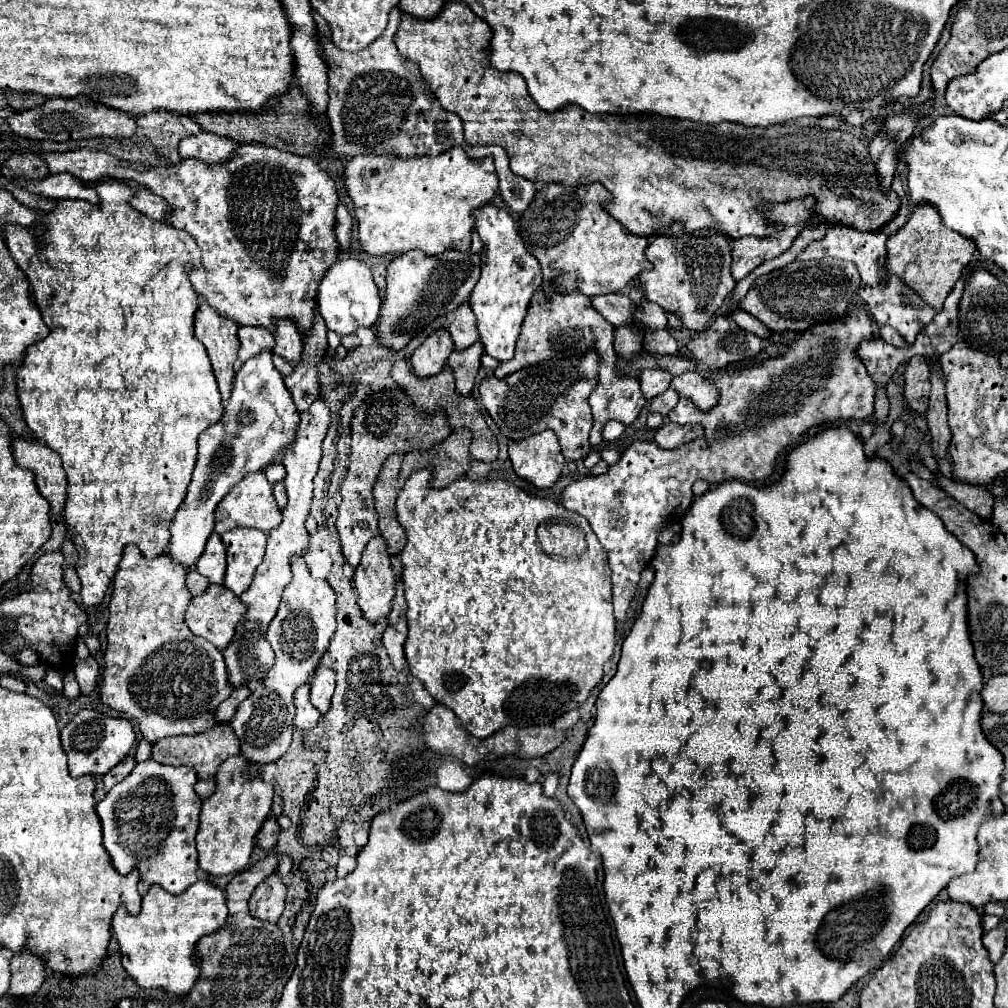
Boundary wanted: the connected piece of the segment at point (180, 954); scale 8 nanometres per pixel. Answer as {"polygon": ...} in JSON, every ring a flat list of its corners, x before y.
{"polygon":[[197,880,179,896,167,894,161,890,161,886,153,886,143,898,139,916,117,910,113,918,113,934,121,948,121,964,139,988,163,990,171,996,185,996,199,976,195,954,197,942,203,936,223,928,225,918,225,894,207,880]]}

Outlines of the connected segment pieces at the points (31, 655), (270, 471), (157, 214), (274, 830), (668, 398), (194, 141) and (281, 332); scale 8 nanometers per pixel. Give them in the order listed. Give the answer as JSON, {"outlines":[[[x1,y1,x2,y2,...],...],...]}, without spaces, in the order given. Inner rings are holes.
{"outlines":[[[30,648,22,650,15,660,23,666,35,666,41,664,41,660,37,653]],[[281,462,269,464,269,466,265,468,265,476,267,476,267,480,269,480,271,484,283,480,283,478,285,478,285,468,283,468,283,464,281,464]],[[147,188,137,190,137,194,131,198,129,204,131,204,135,210,147,214,147,216,153,218,153,220,163,220,165,214,167,214,167,202,163,202,161,196,153,194,153,192,147,190]],[[267,818,263,828,259,830,257,834,257,846,265,852,269,852,275,844,277,844,277,836,279,836,279,824,277,824,277,818]],[[667,388,663,394,655,396,651,402,649,402,649,410,651,412,657,412,661,416,667,416,677,404,677,392,673,388]],[[201,132,197,136,189,136,189,138,179,142,179,156,183,160,185,158,197,158,199,162,217,164,217,162,225,160,227,154,231,154,235,150,235,146,239,146,239,144,233,140,221,138,217,134]],[[277,322,275,340,277,340,275,354,279,354,293,368,297,368,303,352,303,342,301,342,301,336,297,334,297,326,293,326,293,322]]]}

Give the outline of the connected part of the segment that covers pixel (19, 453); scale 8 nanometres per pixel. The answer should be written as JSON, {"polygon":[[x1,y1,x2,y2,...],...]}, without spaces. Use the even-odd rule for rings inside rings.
{"polygon":[[13,434,11,440,15,462,23,470,33,470,37,488,43,498,51,504,53,514,61,514,65,506,65,490,67,490,67,478,61,466,61,458,57,452,53,452,45,442,33,438,19,438]]}

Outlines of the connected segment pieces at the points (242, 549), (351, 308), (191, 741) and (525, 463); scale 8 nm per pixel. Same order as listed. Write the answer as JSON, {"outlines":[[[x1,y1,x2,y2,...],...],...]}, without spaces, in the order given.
{"outlines":[[[237,528,225,532,221,540,227,548,227,572,223,586,239,596,249,588,251,578,261,564,267,534,253,528]],[[353,258,339,260,337,266,333,266,329,274,325,274,319,286,317,304,319,304,319,314,323,316,327,330,337,332,339,336,353,334,361,326,373,326,379,316,381,296,379,296,379,288,373,282,371,268]],[[229,724,213,726,211,730,205,730,195,736,171,736,171,738,161,738,153,744,153,754,151,758,161,762,161,764,173,764,173,766,191,766,197,770,199,778,207,778,209,774,215,776,217,768,229,758,239,754,239,738,233,734,233,728]],[[551,430,511,442,509,458,515,474,533,484,537,490,551,488,557,482,565,462,557,436]]]}

